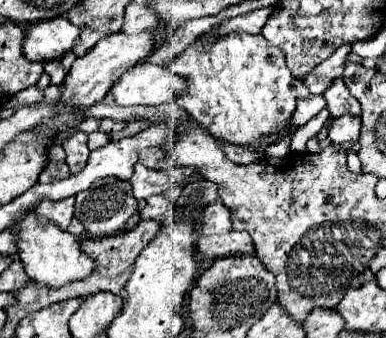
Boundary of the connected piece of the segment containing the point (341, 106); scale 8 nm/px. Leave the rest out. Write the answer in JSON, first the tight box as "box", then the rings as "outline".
{"box":[323,78,361,118],"outline":[[[335,78],[331,82],[331,86],[323,92],[323,98],[327,102],[327,110],[333,118],[339,118],[343,114],[361,114],[361,106],[359,102],[351,96],[351,92],[347,90],[345,82],[341,78]]]}

